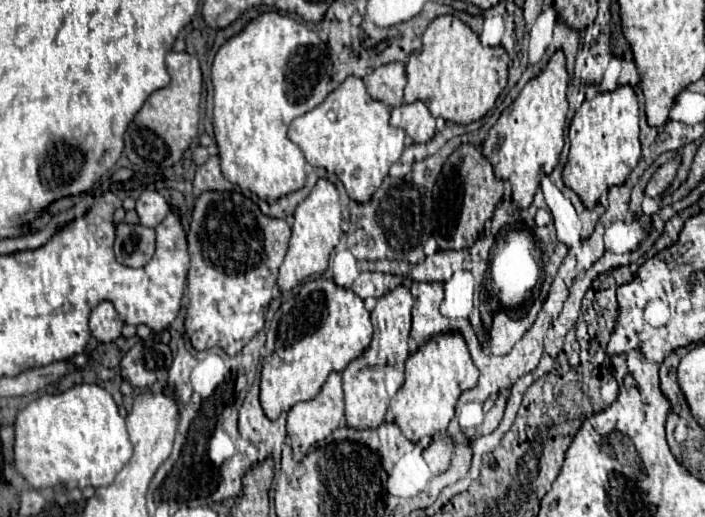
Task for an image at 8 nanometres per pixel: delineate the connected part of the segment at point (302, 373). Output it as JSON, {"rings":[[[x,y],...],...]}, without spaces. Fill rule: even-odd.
{"rings":[[[325,278],[307,280],[295,298],[281,304],[267,330],[267,356],[261,372],[261,406],[265,410],[265,416],[269,420],[277,420],[281,412],[289,412],[297,402],[315,398],[331,372],[343,372],[355,358],[363,356],[363,352],[371,344],[371,336],[373,326],[369,320],[369,312],[355,292],[339,288],[335,286],[335,282]]]}

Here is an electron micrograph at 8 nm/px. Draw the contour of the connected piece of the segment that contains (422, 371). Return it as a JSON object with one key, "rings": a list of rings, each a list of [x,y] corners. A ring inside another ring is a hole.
{"rings":[[[441,334],[421,346],[407,358],[405,384],[391,398],[391,414],[403,436],[411,442],[421,442],[425,436],[445,434],[451,418],[455,416],[455,404],[465,390],[477,384],[479,370],[471,362],[467,344],[461,334]]]}

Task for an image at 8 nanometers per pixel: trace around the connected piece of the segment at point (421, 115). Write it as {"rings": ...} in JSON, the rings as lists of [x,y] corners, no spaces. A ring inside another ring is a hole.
{"rings":[[[423,102],[403,104],[391,110],[391,126],[401,128],[415,144],[425,144],[435,136],[435,118]]]}

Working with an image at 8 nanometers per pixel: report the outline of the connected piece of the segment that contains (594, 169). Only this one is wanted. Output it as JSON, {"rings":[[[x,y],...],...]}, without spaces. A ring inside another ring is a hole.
{"rings":[[[631,86],[587,100],[569,126],[569,158],[563,170],[565,186],[571,188],[587,210],[593,210],[601,194],[611,186],[621,186],[641,158],[639,144],[639,102]]]}

